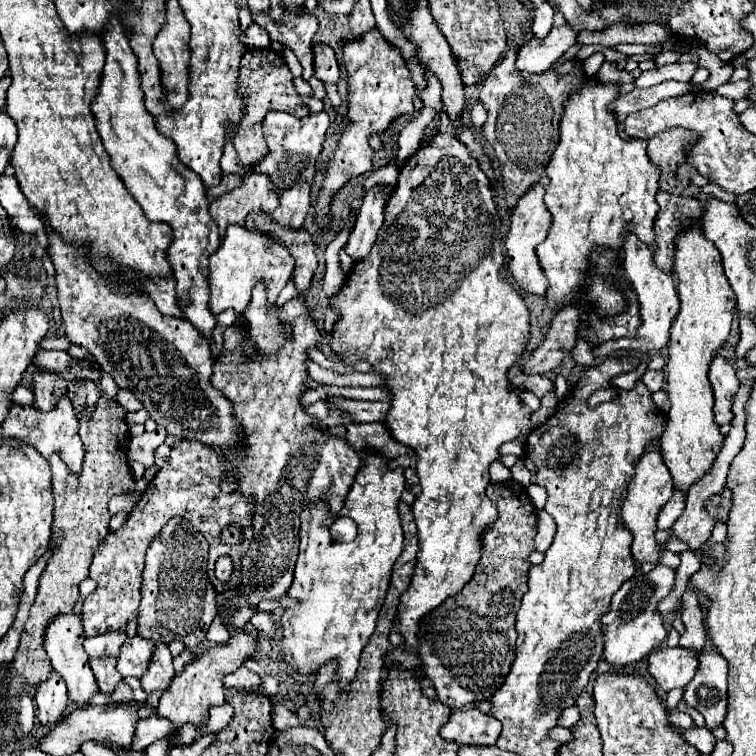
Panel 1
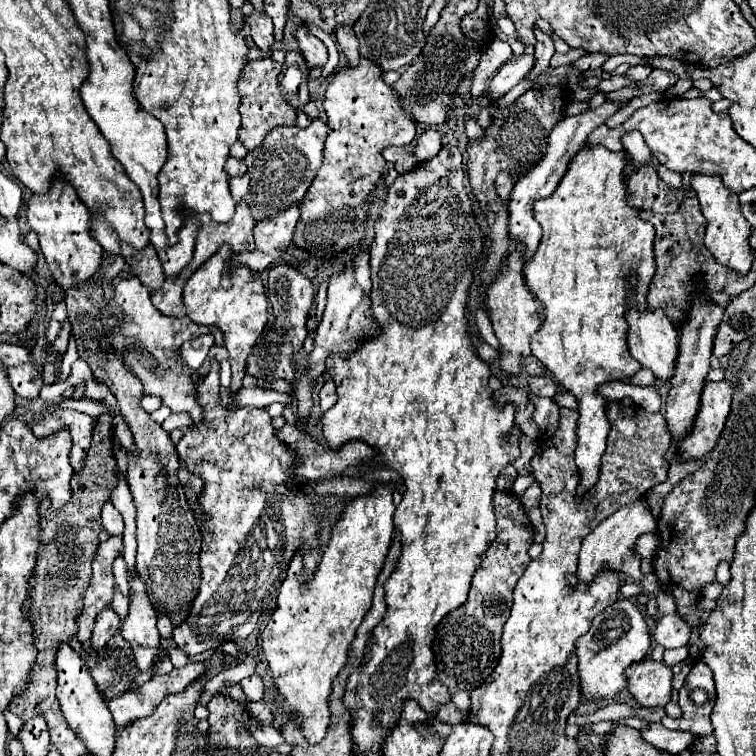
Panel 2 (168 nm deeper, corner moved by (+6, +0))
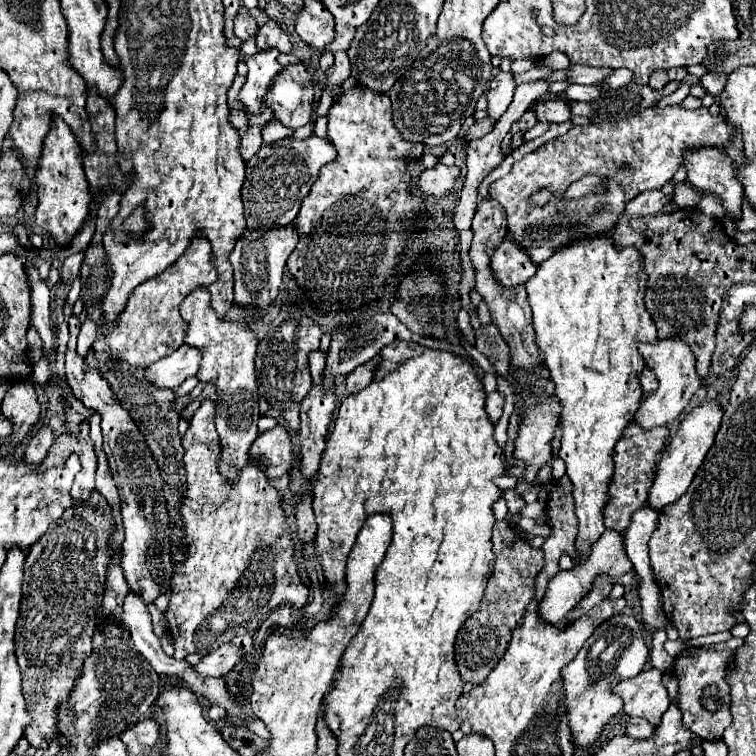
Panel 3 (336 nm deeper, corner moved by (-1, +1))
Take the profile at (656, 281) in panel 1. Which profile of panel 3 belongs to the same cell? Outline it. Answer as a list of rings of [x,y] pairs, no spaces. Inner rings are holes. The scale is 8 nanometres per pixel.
[[[661,338],[653,344],[639,342],[639,352],[643,354],[645,364],[657,374],[659,388],[655,390],[653,396],[643,400],[643,404],[639,406],[639,410],[635,414],[635,422],[647,430],[653,426],[667,426],[673,420],[677,420],[677,416],[687,406],[689,398],[703,386],[701,378],[695,370],[695,356],[691,354],[691,348],[685,342],[679,342],[675,338]]]

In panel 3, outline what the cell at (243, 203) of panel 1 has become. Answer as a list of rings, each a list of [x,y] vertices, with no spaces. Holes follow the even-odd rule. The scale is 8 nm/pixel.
[[[197,232],[191,246],[171,264],[165,272],[157,274],[155,278],[137,286],[119,316],[117,324],[109,330],[109,334],[95,344],[95,358],[123,358],[131,366],[149,366],[159,358],[171,354],[183,344],[183,334],[187,330],[187,322],[183,322],[179,314],[181,300],[195,288],[203,284],[213,284],[217,280],[217,270],[213,266],[213,250],[211,242]]]

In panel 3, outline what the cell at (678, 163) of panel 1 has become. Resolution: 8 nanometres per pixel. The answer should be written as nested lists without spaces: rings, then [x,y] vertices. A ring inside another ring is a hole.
[[[647,190],[639,196],[635,196],[631,202],[627,202],[625,212],[633,218],[639,216],[647,216],[647,214],[657,214],[661,212],[665,206],[671,204],[671,196],[667,196],[663,190]]]

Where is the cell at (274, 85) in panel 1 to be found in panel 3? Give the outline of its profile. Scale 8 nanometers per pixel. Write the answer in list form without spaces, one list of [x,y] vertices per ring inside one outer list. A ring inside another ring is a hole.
[[[237,74],[237,76],[235,76],[235,82],[233,82],[231,90],[229,90],[229,108],[249,114],[249,112],[245,110],[245,106],[239,102],[239,92],[241,92],[241,88],[243,88],[243,76],[241,76],[241,74]]]

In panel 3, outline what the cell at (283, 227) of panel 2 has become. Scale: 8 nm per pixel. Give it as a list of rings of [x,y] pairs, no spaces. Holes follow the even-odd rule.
[[[295,224],[291,226],[281,226],[275,230],[245,230],[243,238],[235,244],[229,262],[235,272],[235,302],[243,306],[259,306],[265,308],[271,300],[277,298],[279,284],[283,280],[283,270],[289,254],[293,252],[297,244],[297,228]]]

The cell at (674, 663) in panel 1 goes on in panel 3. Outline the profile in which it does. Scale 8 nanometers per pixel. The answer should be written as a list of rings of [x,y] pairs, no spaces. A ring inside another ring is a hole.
[[[649,668],[635,678],[619,682],[613,692],[623,698],[625,714],[647,718],[653,726],[659,726],[663,712],[671,704],[661,678],[663,674],[657,668]]]

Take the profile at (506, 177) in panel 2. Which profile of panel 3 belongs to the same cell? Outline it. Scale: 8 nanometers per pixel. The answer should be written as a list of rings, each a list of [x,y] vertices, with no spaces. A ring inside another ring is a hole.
[[[653,106],[615,124],[605,122],[603,126],[573,126],[565,136],[539,146],[535,152],[529,152],[515,162],[507,176],[489,186],[489,196],[505,208],[513,238],[529,252],[535,264],[541,264],[555,252],[555,248],[569,244],[575,238],[611,230],[623,214],[623,206],[631,198],[639,192],[661,188],[673,178],[679,166],[685,164],[685,154],[689,150],[705,146],[721,148],[729,158],[733,158],[735,168],[747,160],[741,130],[727,118],[713,116],[705,106],[697,110],[685,110],[683,106]],[[587,174],[607,176],[609,192],[583,200],[561,202],[569,184]],[[541,188],[553,190],[545,208],[537,208],[529,200],[529,196]]]

